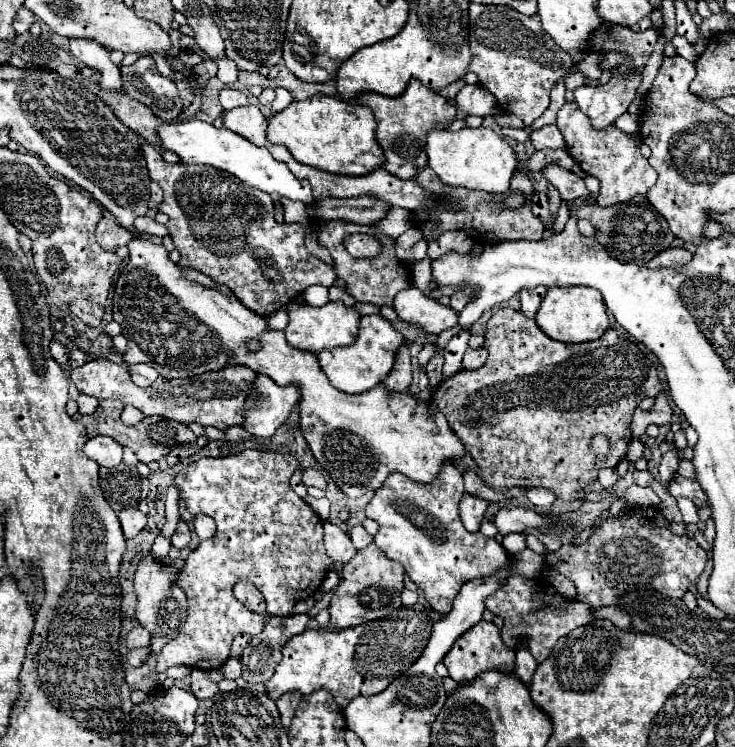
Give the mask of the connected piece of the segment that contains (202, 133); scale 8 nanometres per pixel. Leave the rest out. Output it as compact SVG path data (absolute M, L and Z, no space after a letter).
M191 119L191 121L177 123L177 125L165 123L157 129L157 133L163 141L163 147L177 153L183 163L203 163L203 165L211 165L215 169L223 169L223 171L235 175L237 179L241 179L247 187L261 189L269 195L279 195L279 197L287 197L287 199L303 201L303 203L313 201L313 189L311 189L309 181L297 179L283 161L275 161L271 157L267 147L257 147L251 141L247 141L245 137L241 137L225 127L215 129L207 121Z

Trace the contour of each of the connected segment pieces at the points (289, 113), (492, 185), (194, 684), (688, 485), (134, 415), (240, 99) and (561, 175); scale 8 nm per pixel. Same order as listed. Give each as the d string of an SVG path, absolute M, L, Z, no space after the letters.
M317 93L307 101L293 101L267 121L267 139L285 145L291 155L305 165L337 175L367 175L383 165L383 151L375 141L377 121L367 105L343 101Z
M465 127L461 131L449 131L449 129L431 131L427 135L425 151L429 159L427 165L435 171L435 175L443 183L453 187L479 189L487 193L505 193L509 189L513 171L519 167L519 161L511 145L505 143L497 133L485 127L479 127L479 129Z
M197 669L191 671L191 693L193 693L197 699L209 699L209 697L213 697L217 691L219 691L217 683L209 681L205 671L197 671Z
M675 473L673 481L669 483L669 491L671 491L671 495L673 495L675 499L679 499L679 497L687 497L687 499L691 499L691 501L695 503L697 509L701 509L701 507L707 505L707 497L705 497L701 485L699 485L695 479L681 477L679 473Z
M125 405L123 413L121 413L121 421L123 421L125 425L135 425L135 423L139 423L143 417L145 417L145 415L143 415L137 407L133 407L133 405Z
M223 89L219 93L219 101L223 105L223 109L235 109L235 107L243 107L249 103L249 97L239 91L239 89Z
M551 163L543 169L543 175L561 193L561 199L565 199L565 201L589 195L583 179L579 175L575 175L573 171L569 171L569 169L563 169L563 167Z

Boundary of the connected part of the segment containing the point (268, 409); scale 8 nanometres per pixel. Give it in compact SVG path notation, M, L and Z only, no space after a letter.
M257 375L245 399L243 429L255 437L273 437L299 401L295 385L279 387L267 375Z

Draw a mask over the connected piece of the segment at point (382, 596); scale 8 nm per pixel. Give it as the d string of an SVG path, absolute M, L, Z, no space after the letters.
M369 545L343 565L341 569L341 583L335 587L331 601L329 601L329 613L331 613L331 625L335 629L347 629L353 625L361 625L373 619L389 617L395 609L401 607L401 589L403 589L403 573L405 569L387 559L387 555L377 547Z

